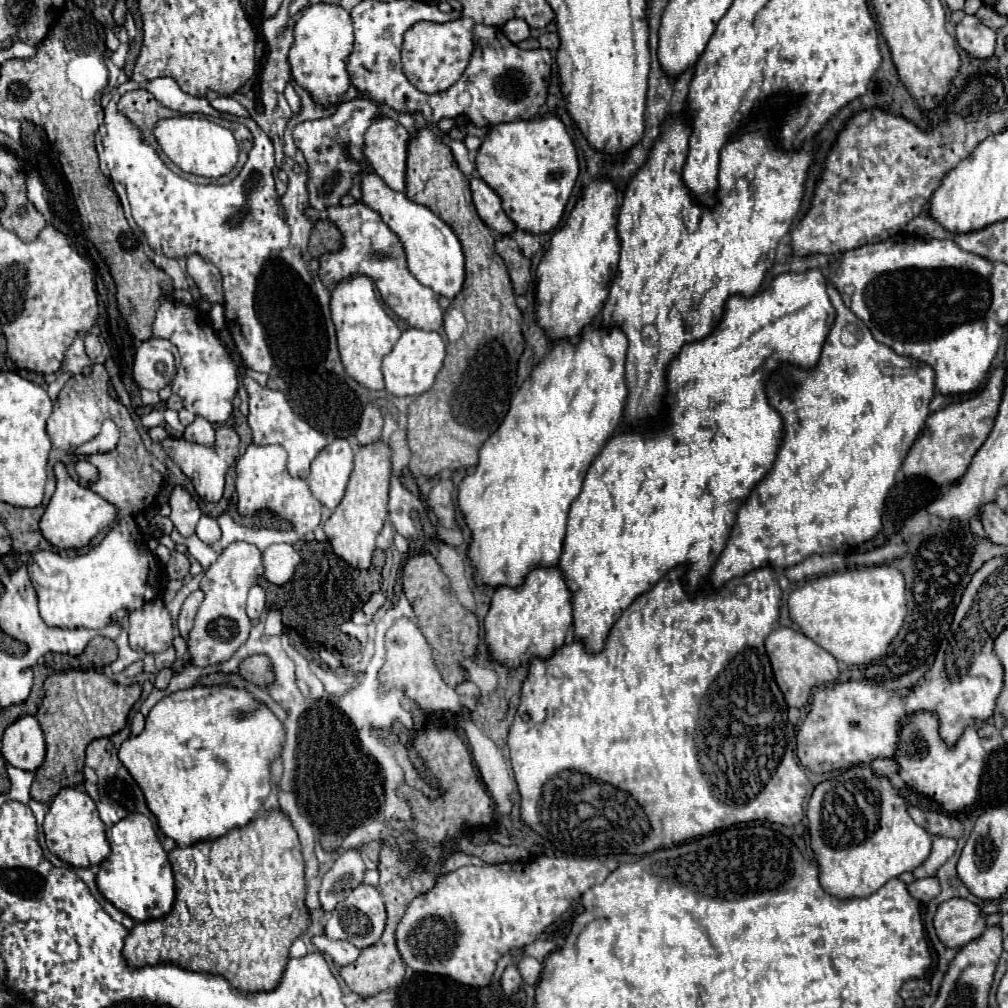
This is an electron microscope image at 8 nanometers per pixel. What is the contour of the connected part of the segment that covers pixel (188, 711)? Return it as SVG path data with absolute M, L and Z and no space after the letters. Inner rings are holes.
M194 685L158 701L146 717L144 731L124 741L118 757L140 785L148 809L158 819L160 831L186 847L202 839L222 837L236 827L248 825L258 815L270 793L270 767L282 755L284 741L284 723L246 689Z

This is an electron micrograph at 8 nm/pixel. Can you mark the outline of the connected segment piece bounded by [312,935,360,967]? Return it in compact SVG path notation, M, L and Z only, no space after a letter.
M326 935L312 937L312 943L320 953L326 953L334 961L334 965L338 965L338 967L354 963L358 959L358 955L360 955L360 951L352 943L348 943L348 941L332 941Z

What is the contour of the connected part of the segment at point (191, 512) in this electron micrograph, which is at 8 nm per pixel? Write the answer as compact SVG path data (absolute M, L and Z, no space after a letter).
M174 487L168 505L172 509L170 519L172 519L174 527L180 531L180 535L182 537L194 535L196 523L200 519L200 509L198 509L196 501L190 497L190 493L182 487Z

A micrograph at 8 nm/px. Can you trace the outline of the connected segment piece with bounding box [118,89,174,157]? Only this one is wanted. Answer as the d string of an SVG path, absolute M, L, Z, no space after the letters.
M136 89L136 91L130 91L130 93L122 95L120 101L118 101L118 111L122 115L126 115L142 131L144 141L148 141L148 145L152 145L156 149L156 153L160 157L164 157L162 151L158 149L158 145L154 143L152 129L154 129L154 125L156 125L158 119L170 117L170 115L174 115L174 111L168 109L168 107L164 107L164 105L160 105L152 97L152 93L146 91L146 89Z

